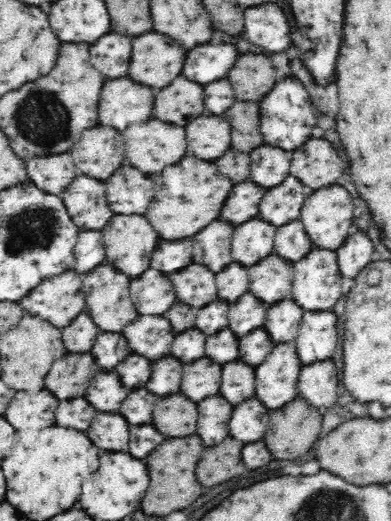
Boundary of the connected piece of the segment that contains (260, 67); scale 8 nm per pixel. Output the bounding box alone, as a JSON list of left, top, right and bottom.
[227,54,277,101]

